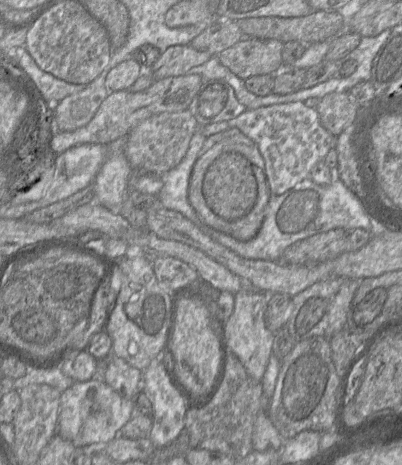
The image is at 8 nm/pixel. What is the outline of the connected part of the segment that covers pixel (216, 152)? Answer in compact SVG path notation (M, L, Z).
M243 133L218 142L199 156L189 178L188 201L203 223L240 241L249 241L258 233L270 196L264 159L257 144Z

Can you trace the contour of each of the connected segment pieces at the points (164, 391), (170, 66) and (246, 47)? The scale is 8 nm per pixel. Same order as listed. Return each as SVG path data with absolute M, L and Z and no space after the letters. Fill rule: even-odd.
M160 357L154 358L142 372L141 390L145 390L153 408L149 439L156 448L162 448L183 432L188 407L170 383Z
M191 45L171 46L161 53L152 65L154 81L167 77L183 76L193 68L207 62L213 55L207 51L194 49Z
M244 37L217 57L222 65L243 80L258 75L275 75L283 68L283 44L274 39Z

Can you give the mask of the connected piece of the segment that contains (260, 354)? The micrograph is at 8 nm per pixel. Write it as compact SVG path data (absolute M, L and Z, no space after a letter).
M242 289L234 294L234 308L230 317L225 321L225 337L229 351L243 364L247 373L255 381L262 381L270 356L274 334L267 328L264 313L267 307L268 294L253 290Z

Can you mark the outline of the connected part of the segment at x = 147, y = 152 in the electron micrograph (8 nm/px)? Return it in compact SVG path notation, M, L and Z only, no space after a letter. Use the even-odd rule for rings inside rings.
M188 110L164 112L140 122L127 134L125 146L125 156L132 171L161 175L173 169L185 157L190 141L198 129L198 122Z

